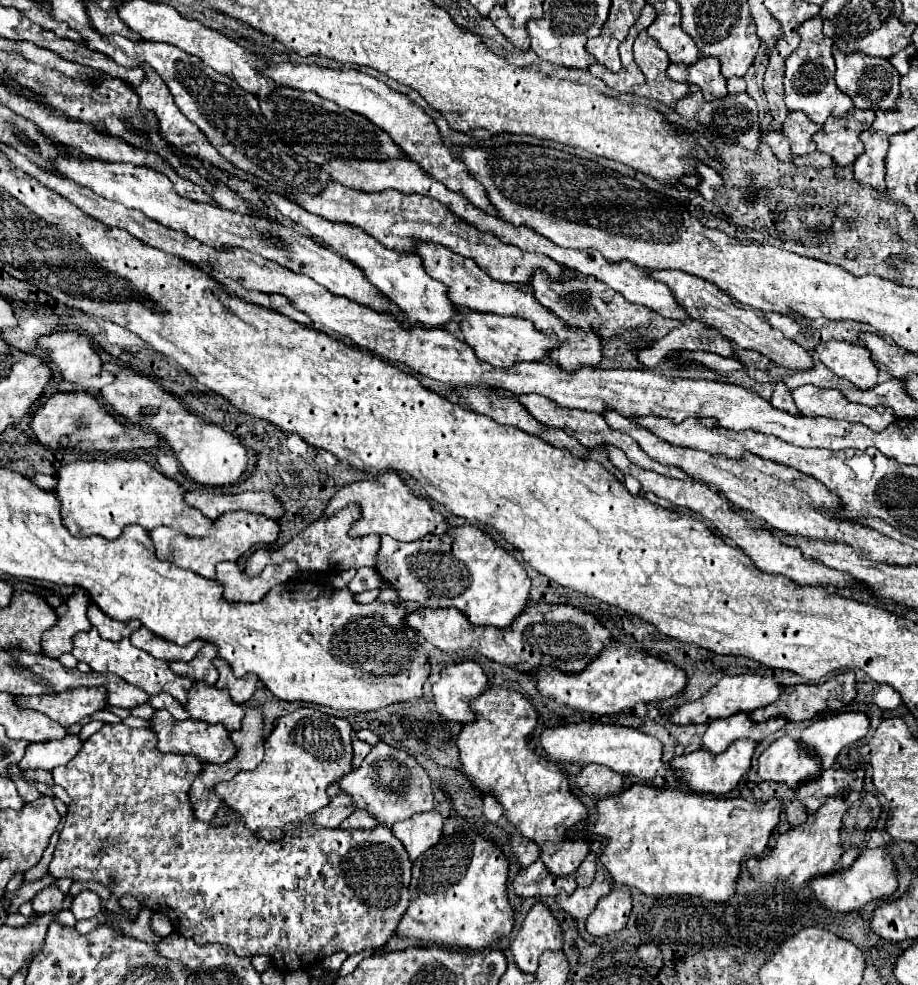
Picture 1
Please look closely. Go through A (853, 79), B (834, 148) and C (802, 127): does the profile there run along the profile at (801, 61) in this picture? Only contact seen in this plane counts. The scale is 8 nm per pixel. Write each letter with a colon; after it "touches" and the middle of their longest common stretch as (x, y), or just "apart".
A: touches (835, 81)
B: touches (837, 117)
C: touches (806, 116)

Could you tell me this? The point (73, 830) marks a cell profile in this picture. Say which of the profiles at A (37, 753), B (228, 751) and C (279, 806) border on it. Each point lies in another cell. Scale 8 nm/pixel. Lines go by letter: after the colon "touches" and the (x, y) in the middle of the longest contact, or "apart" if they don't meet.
A: touches (71, 759)
B: touches (172, 752)
C: touches (271, 839)

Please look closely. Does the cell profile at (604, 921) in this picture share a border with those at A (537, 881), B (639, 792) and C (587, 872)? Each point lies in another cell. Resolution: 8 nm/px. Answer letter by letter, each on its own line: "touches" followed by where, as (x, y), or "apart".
A: apart
B: touches (621, 886)
C: apart

